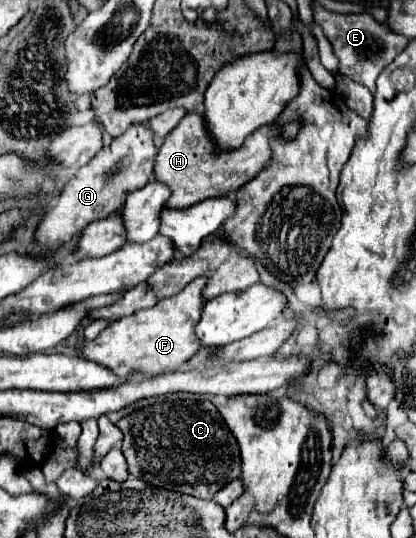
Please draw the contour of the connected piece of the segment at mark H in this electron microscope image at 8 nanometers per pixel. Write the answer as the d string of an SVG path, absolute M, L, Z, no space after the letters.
M197 113L185 115L179 121L179 125L163 139L163 143L155 155L155 167L153 167L155 179L171 189L167 207L175 207L175 209L191 207L191 205L211 199L211 197L233 195L243 183L251 181L263 169L263 163L267 163L267 159L271 157L271 147L269 147L271 135L283 135L285 139L293 139L295 131L299 131L299 123L289 123L281 131L275 129L273 125L267 125L267 127L257 129L251 135L251 139L247 139L239 149L233 149L233 151L227 151L221 155L213 155L215 145L213 145L211 135L207 133L207 127L205 127L201 115L197 115Z

